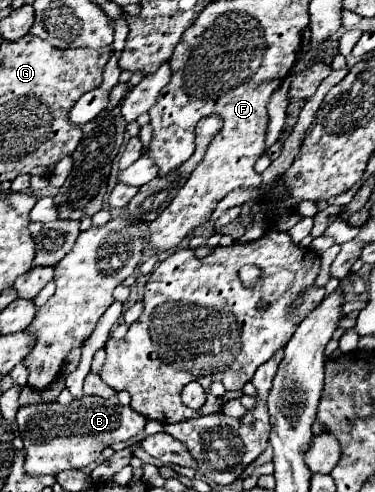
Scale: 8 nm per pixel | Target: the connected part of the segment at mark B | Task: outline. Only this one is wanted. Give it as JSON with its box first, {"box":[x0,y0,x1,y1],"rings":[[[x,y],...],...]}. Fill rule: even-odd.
{"box":[16,397,146,475],"rings":[[[82,397],[80,401],[72,401],[72,405],[60,413],[66,421],[62,425],[50,423],[54,419],[54,403],[34,403],[20,407],[16,419],[20,437],[24,441],[24,471],[26,475],[56,475],[66,469],[78,469],[90,465],[98,459],[104,447],[112,447],[118,441],[128,441],[138,435],[146,419],[136,413],[132,407],[124,407],[116,403],[116,399],[100,399],[100,397]]]}

